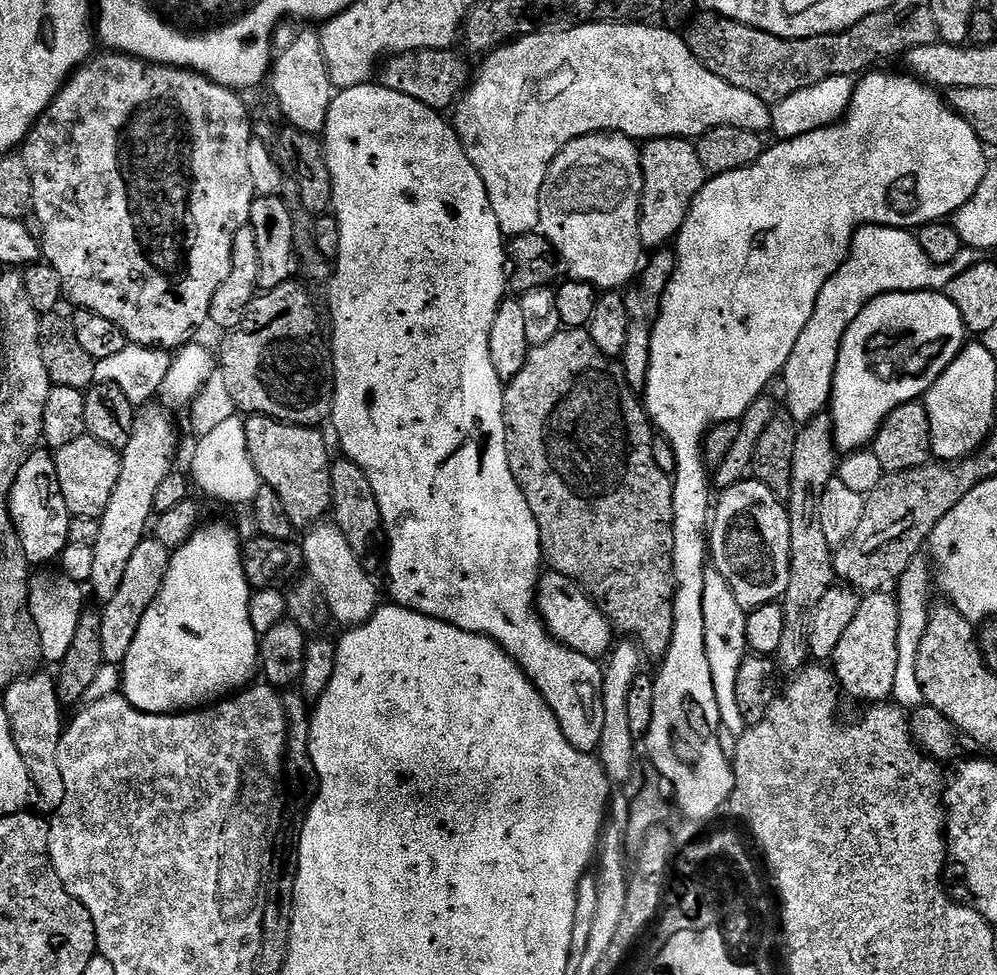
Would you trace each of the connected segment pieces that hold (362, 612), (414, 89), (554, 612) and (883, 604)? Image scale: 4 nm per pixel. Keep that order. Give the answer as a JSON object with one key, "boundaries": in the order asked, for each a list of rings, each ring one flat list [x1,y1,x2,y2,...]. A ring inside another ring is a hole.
{"boundaries":[[[333,522,313,524,303,533,302,549,307,575,322,590,326,598,328,615,333,621,344,624,345,629,364,624,381,607,380,592,368,577,365,561,358,559,342,530]],[[423,48,417,52,401,52,398,56,389,56,383,61,378,72,379,83,385,88,394,90,398,94,406,94,406,98,414,98,426,106,437,110,451,109,459,101,462,93,470,83,470,71,468,64,456,53,456,50,446,48]],[[548,570,541,575,540,585,536,587,536,611,544,619,552,639,570,650,597,662,603,661,611,653,614,647,612,623,584,589,561,572]],[[872,590,861,599,858,614,850,627,838,638,838,650,830,661,831,671,845,697,865,700,871,706,887,701,894,690,894,677,898,670,898,618,900,607,895,595,888,590]]]}

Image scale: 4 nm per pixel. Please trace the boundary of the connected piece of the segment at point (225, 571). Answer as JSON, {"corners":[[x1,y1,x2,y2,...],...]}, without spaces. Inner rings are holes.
{"corners":[[207,524,171,553,162,590,142,616,142,626,138,626,130,654,124,659,122,695,143,712,183,714,200,710,243,689,253,679,251,676,257,675,260,641,250,622,254,589,243,570,242,540,228,524]]}

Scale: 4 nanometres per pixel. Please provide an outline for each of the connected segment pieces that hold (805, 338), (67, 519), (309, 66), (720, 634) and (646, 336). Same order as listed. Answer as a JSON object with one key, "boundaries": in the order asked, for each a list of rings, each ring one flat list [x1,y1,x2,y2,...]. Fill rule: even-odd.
{"boundaries":[[[877,224,860,228,854,234,852,247,842,266,830,277,826,286,822,286,814,314,810,314,810,322,806,322,806,330,802,330,784,367,782,381,784,400,788,403,787,415,794,417,797,425,803,426,829,407,842,338,850,322,862,314,869,302,887,292,946,290,958,274,970,270,970,266,979,264,981,259,981,249,961,247,960,253,949,264,932,264,909,229,883,228]],[[37,450,24,459,18,478,14,478,14,486,10,490,8,513,12,515,12,525,16,527,29,565,48,566,51,560,52,563,59,561,64,547,69,544,68,531,73,517,68,512,66,498,62,498,56,458,51,451]],[[315,31,304,32,284,53,275,57,270,69,271,95,281,103,282,114,291,127,311,132,323,133,326,118,330,114,334,89,330,74,326,70,326,58,322,54,322,42]],[[706,570,706,587,702,589,702,614,706,614,706,658,710,658,710,678,714,678,714,698,718,698,720,727,732,738,739,738,745,730,742,709,738,707,738,666,749,655,746,642,748,612,738,606,738,598,730,590,730,582,718,570]],[[656,250,649,256,652,257,649,260,647,257,643,261,635,280,627,285,626,291,623,293,624,301,626,302,628,325,626,326,626,346,624,347,622,363,624,365,624,373,626,374,626,382,631,386,633,392,637,394,643,393,648,381,652,326,660,313,662,298,664,297,666,286,672,277,672,270,676,267,676,257,671,251]]]}

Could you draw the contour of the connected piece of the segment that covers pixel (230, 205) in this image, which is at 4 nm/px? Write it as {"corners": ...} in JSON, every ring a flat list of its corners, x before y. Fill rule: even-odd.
{"corners":[[100,54,100,55,97,55,97,56,96,56,96,57,95,57,95,58,93,58,93,59,91,59,91,60,89,60,89,61,88,61,88,63,86,63,86,64,82,64,82,65,80,65,80,67,79,67,79,68,77,68,77,69,76,69,76,71,75,71,75,72,73,72,73,73,72,73,72,75,71,75,71,76,69,76,69,77,68,77,68,80,67,80,67,82,66,82,66,83,65,83,65,84,64,84,64,87,63,87,63,88,61,88,61,90,60,90,60,92,59,92,59,94,58,94,58,95,57,95,57,96,56,96,56,97,54,97,54,99,53,99,53,100,52,100,52,104,51,104,51,105,50,105,50,107,48,107,48,109,47,109,47,110,45,110,45,111,44,111,44,113,43,113,43,114,42,114,42,115,40,115,40,116,39,116,39,118,38,118,38,119,36,119,36,124,35,124,35,126,34,126,34,127,33,127,33,128,31,128,31,130,30,130,30,131,28,131,28,137,27,137,27,138,26,138,26,139,25,139,25,140,24,140,24,143,23,143,23,145,22,145,22,155,23,155,23,157,24,157,24,161,25,161,25,162,26,162,26,167,28,167,28,169,30,169,30,182,34,182,34,198,33,198,33,199,32,199,32,212,33,212,33,213,34,213,34,217,35,217,35,216,36,216,36,220,37,220,37,222,38,222,38,223,40,223,40,232,39,232,39,228,38,228,38,236,39,236,39,239,40,239,40,240,41,240,41,241,42,241,42,256,43,256,43,259,44,259,44,260,45,260,45,261,47,261,47,263,49,263,49,264,51,264,51,265,52,265,52,268,53,268,53,269,54,269,54,270,58,270,58,278,62,278,62,286,63,286,63,287,64,287,64,295,65,295,65,297,67,297,67,299,68,299,68,300,69,300,69,301,70,301,70,300,71,300,71,299,72,299,72,300,73,300,73,302,74,302,74,303,73,303,73,305,75,305,75,307,76,307,76,308,85,308,85,309,86,309,86,310,90,310,90,311,91,311,91,312,93,312,93,313,94,313,94,314,102,314,102,318,110,318,110,322,114,322,114,326,118,326,118,327,119,327,119,328,121,328,121,330,122,330,122,331,124,331,124,333,125,333,125,334,126,334,126,335,127,335,127,336,128,336,128,339,129,339,129,341,131,341,131,343,134,343,134,344,141,344,141,346,142,346,142,347,143,347,143,348,163,348,163,349,165,349,165,350,179,350,179,349,181,349,181,348,183,348,183,347,184,347,184,345,185,345,185,344,187,344,187,343,189,343,189,341,191,341,191,340,192,340,192,339,193,339,193,337,195,337,195,336,192,336,192,335,194,335,194,334,195,334,195,332,196,332,196,331,198,331,198,330,199,330,199,328,200,328,200,327,202,327,202,326,203,326,203,324,205,324,205,325,207,325,207,324,208,324,208,323,209,323,209,319,208,319,208,315,209,315,209,314,210,314,210,298,214,298,214,290,218,290,218,286,222,286,222,282,226,282,226,274,230,274,230,254,231,254,231,253,232,253,232,247,233,247,233,246,234,246,234,234,238,234,238,230,242,230,242,229,243,229,243,228,247,228,247,227,249,227,249,224,250,224,250,210,251,210,251,209,252,209,252,204,253,204,253,203,254,203,254,202,255,202,255,200,256,200,256,197,257,197,257,194,256,194,256,191,255,191,255,190,254,190,254,178,250,178,250,165,249,165,249,162,248,162,248,160,247,160,247,159,246,159,246,150,250,150,250,142,251,142,251,141,252,141,252,140,253,140,253,138,254,138,254,131,253,131,253,117,252,117,252,116,251,116,251,115,250,115,250,108,249,108,249,106,248,106,248,108,247,108,247,106,246,106,246,105,244,105,244,100,243,100,243,98,242,98,242,97,240,97,240,96,243,96,243,95,241,95,241,93,240,93,240,92,239,92,239,91,236,91,236,90,233,90,233,89,230,89,230,88,223,88,223,86,221,86,221,84,215,84,215,83,214,83,214,82,213,82,213,80,212,80,212,79,210,79,210,78,209,78,209,76,204,76,204,75,203,75,203,74,201,74,201,72,193,72,193,71,192,71,192,69,191,69,191,68,171,68,171,67,170,67,170,65,169,65,169,64,152,64,152,63,150,63,150,61,149,61,149,60,139,60,139,58,138,58,138,57,136,57,136,56,126,56,126,55,123,55,123,54]]}

